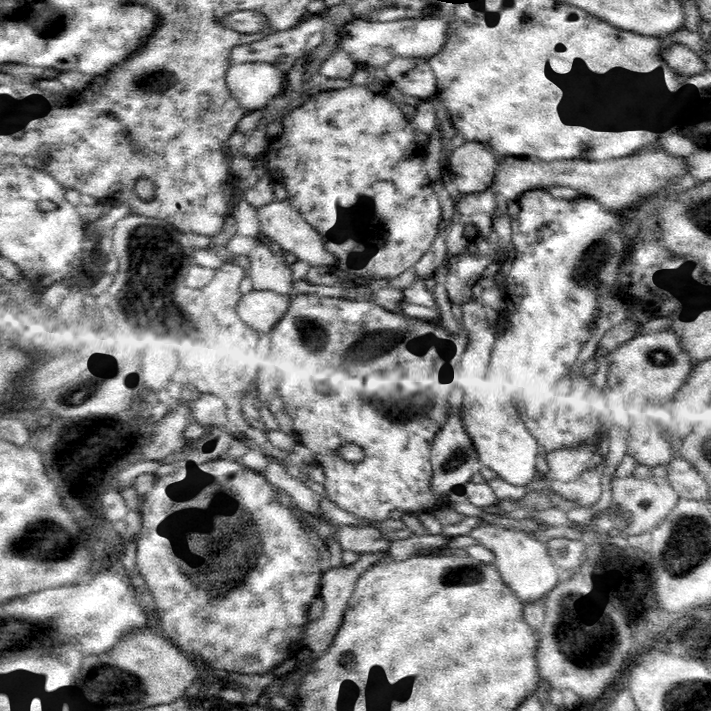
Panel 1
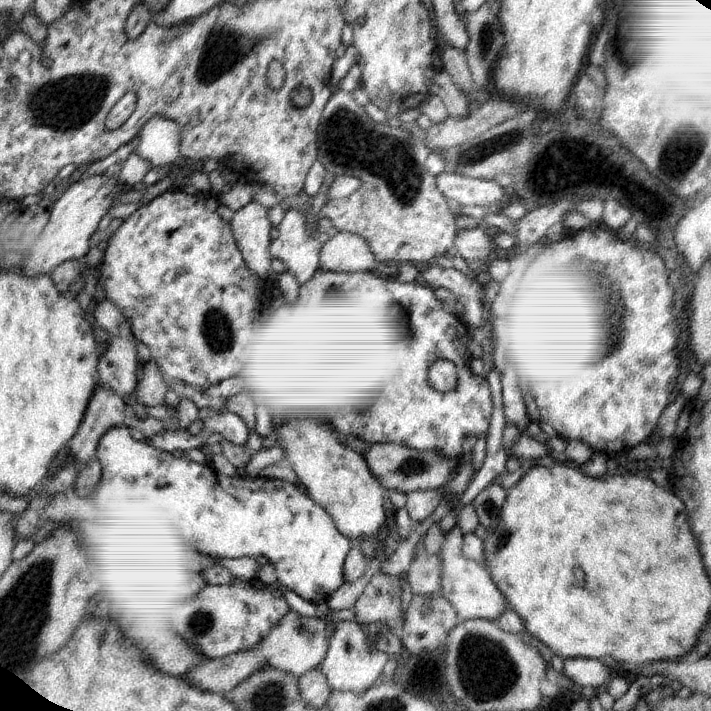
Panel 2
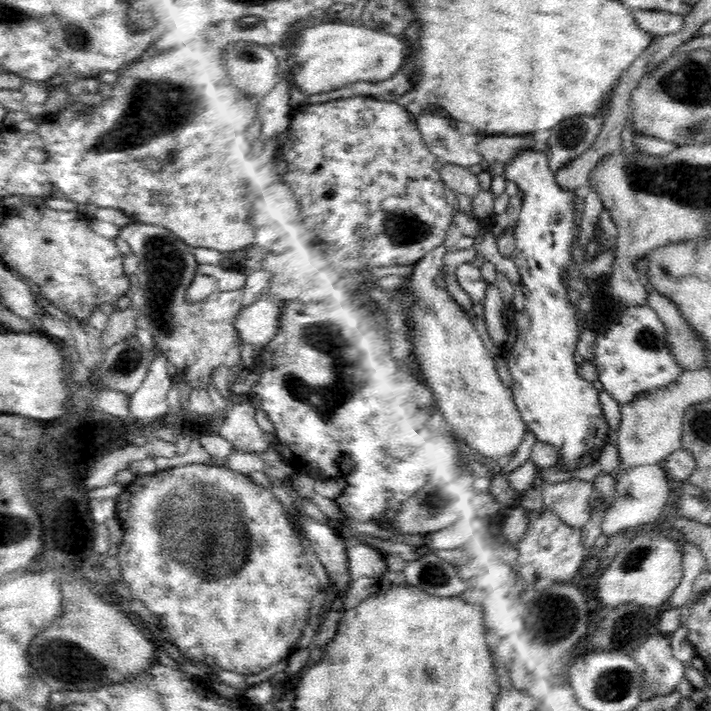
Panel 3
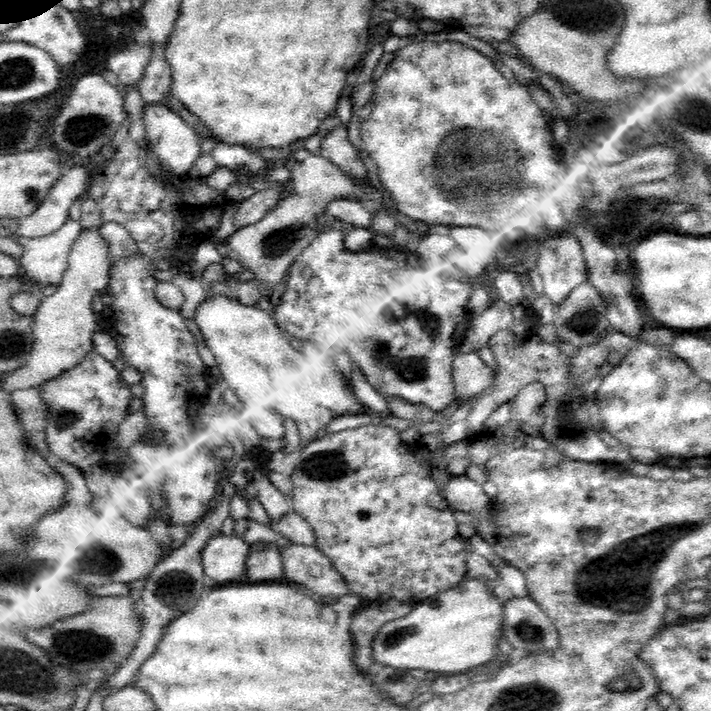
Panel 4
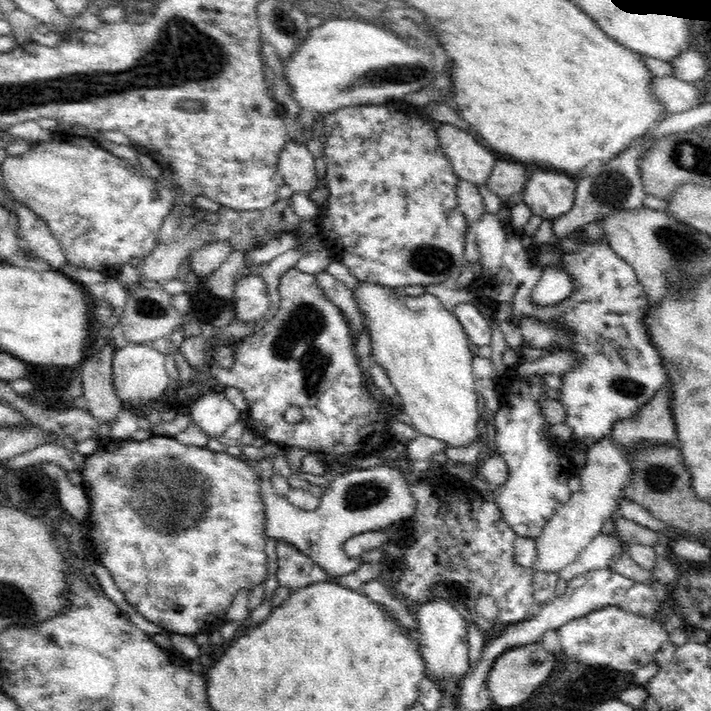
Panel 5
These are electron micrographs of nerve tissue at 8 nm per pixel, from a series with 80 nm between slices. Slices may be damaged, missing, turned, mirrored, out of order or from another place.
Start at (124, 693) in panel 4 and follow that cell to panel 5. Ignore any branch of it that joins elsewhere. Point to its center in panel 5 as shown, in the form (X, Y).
(678, 96)

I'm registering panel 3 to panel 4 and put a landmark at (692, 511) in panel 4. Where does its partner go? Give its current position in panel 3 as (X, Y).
(62, 166)

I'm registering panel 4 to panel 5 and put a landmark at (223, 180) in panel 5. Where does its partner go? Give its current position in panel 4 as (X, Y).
(546, 472)

